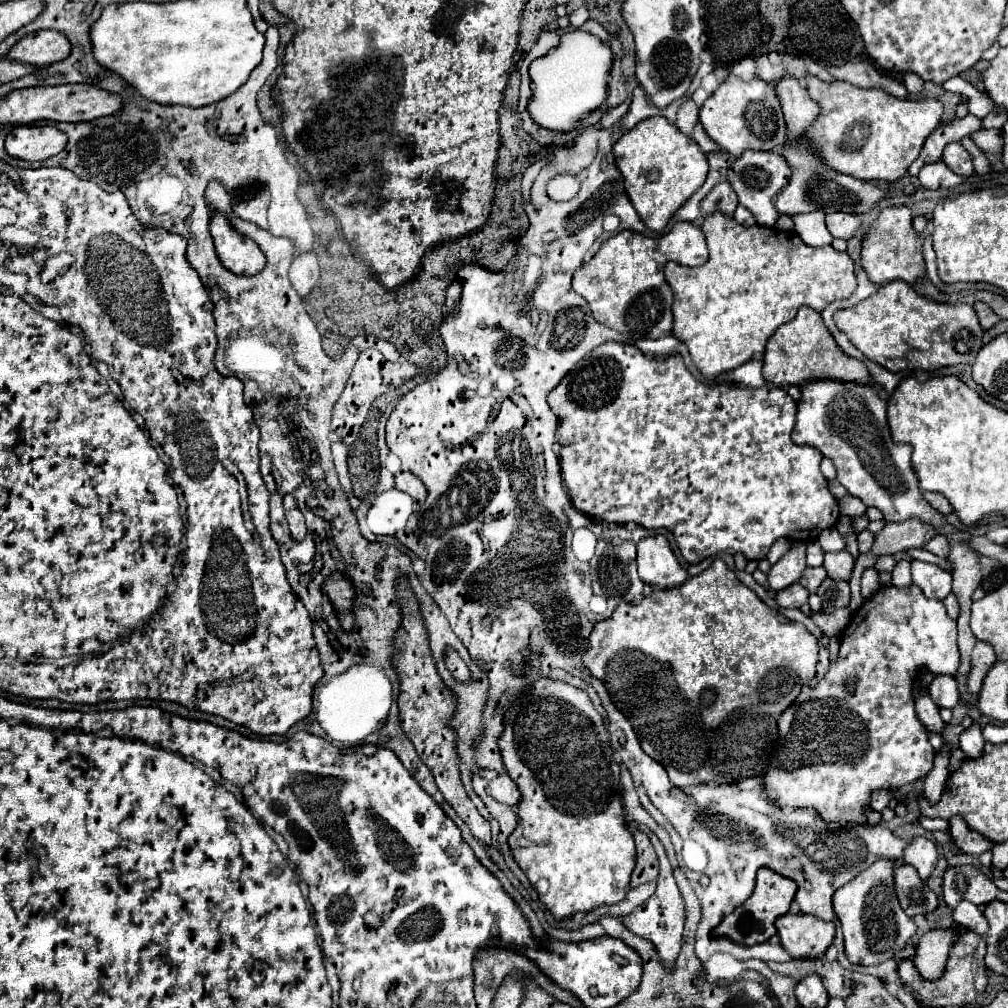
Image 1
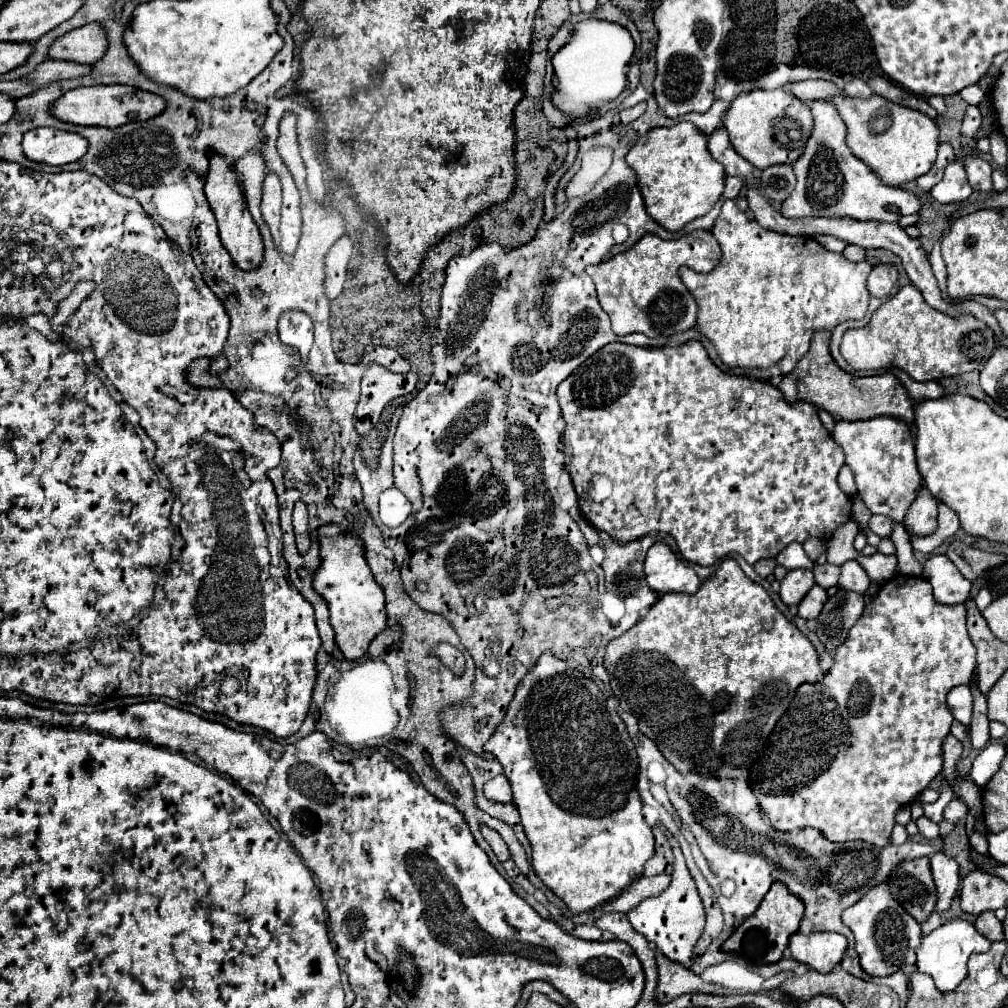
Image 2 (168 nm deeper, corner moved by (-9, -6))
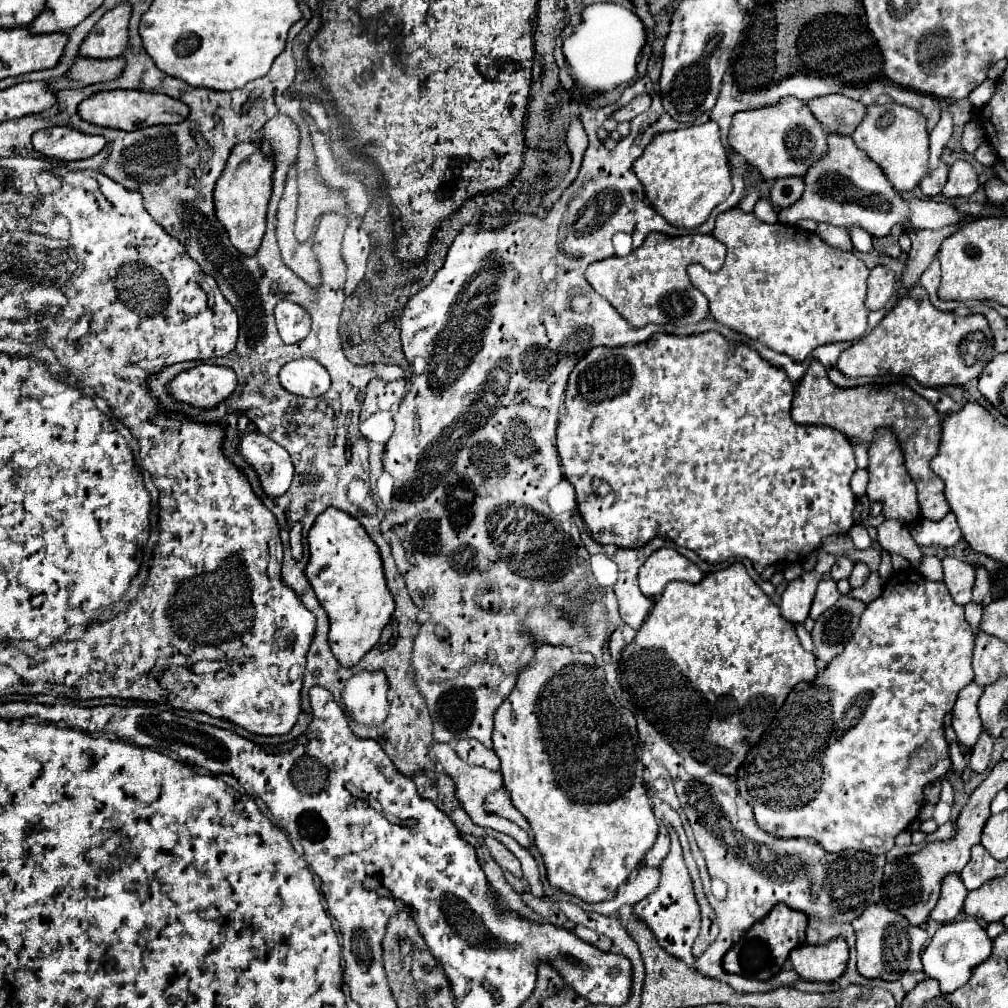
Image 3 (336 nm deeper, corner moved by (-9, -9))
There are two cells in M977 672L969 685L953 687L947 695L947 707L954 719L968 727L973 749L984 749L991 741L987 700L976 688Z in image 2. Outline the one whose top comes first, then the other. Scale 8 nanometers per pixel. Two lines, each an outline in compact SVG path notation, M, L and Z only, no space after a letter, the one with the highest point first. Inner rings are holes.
M977 672L973 673L973 679L969 686L975 698L975 704L973 704L973 714L970 722L968 736L971 739L973 749L984 749L991 741L990 729L988 724L991 722L987 717L987 700L982 693L976 688Z
M969 685L953 687L947 695L947 707L952 712L952 716L968 728L972 719L973 704L975 704L975 698Z

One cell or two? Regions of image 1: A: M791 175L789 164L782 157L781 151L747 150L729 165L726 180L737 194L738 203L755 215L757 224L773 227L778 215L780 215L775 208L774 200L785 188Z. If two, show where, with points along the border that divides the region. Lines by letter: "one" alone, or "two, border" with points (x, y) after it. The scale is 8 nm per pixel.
A: one

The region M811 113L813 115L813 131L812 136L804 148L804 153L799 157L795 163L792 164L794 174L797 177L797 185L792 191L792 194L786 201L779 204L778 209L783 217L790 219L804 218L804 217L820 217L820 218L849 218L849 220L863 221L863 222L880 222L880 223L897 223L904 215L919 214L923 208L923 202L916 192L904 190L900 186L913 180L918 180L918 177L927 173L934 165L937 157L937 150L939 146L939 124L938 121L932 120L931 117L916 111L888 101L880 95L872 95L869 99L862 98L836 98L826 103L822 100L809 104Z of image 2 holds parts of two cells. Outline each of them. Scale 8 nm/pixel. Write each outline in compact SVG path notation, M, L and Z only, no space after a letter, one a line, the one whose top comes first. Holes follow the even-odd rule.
M872 95L869 99L862 98L836 98L831 100L831 104L836 107L840 113L844 124L847 127L847 144L854 156L864 161L865 165L874 170L874 173L892 186L901 186L927 173L934 165L939 146L939 124L931 117L916 111L888 101L880 95Z
M822 100L809 104L813 115L812 136L804 153L792 164L797 185L778 209L783 217L849 218L863 222L897 223L904 215L919 214L923 202L916 192L884 183L871 167L854 156L847 144L847 127L831 103Z

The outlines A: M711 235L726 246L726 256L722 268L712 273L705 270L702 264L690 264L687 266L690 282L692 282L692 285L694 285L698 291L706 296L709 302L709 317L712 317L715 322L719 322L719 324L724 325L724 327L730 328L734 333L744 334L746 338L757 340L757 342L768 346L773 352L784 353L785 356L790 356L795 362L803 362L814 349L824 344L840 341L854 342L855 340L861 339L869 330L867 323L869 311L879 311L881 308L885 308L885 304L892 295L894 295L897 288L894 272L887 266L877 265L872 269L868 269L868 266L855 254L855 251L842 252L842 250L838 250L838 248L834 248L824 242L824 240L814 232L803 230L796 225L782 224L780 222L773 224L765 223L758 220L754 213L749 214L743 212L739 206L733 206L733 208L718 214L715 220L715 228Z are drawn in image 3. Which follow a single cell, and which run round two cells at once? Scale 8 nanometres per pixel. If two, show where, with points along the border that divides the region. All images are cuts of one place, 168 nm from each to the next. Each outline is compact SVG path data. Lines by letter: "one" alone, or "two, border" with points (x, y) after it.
A: two, border (870, 269), (866, 279), (864, 301), (865, 308), (868, 311)

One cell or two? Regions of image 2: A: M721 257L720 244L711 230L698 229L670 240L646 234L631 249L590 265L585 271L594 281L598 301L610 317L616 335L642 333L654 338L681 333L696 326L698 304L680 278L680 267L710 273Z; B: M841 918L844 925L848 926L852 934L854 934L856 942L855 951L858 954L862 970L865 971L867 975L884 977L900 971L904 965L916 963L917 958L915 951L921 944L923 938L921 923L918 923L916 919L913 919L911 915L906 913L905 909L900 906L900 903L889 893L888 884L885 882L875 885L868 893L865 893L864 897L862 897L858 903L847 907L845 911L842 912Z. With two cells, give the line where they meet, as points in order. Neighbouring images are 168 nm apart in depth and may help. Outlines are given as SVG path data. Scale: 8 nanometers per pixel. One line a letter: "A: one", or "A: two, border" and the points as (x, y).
A: one
B: one

